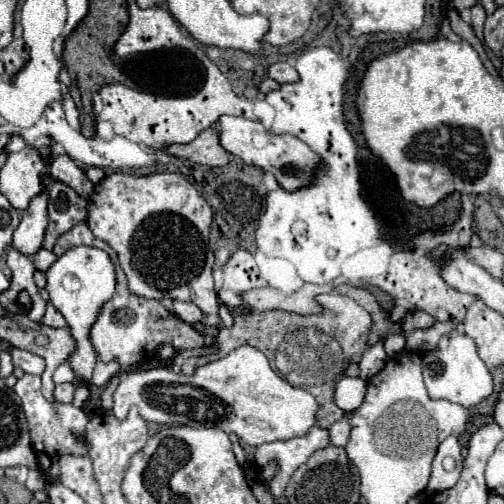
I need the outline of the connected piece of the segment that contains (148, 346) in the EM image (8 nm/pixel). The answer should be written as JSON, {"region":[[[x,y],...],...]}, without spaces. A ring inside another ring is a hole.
{"region":[[[94,240],[96,248],[102,248],[104,252],[108,252],[108,256],[112,258],[112,264],[116,268],[116,278],[118,278],[118,284],[116,284],[116,292],[112,296],[112,300],[108,300],[96,322],[92,324],[92,330],[90,330],[90,342],[98,354],[98,358],[102,362],[118,362],[122,366],[132,366],[140,360],[144,360],[146,356],[152,356],[156,352],[156,348],[160,344],[172,344],[176,350],[192,350],[196,346],[202,346],[204,344],[204,336],[200,336],[190,324],[182,322],[178,316],[174,316],[172,312],[168,312],[158,300],[146,300],[142,296],[136,296],[128,290],[128,282],[126,282],[126,274],[118,262],[118,254],[102,240]],[[116,310],[126,310],[130,312],[130,320],[120,320],[120,324],[114,324],[114,312]]]}

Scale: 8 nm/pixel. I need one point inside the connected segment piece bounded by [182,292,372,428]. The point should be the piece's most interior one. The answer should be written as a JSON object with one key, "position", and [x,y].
{"position":[312,352]}

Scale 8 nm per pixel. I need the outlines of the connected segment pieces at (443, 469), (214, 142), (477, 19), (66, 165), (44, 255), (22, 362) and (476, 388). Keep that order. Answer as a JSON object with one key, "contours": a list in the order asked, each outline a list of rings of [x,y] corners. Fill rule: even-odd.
{"contours":[[[[449,436],[438,446],[438,452],[432,462],[432,478],[426,492],[438,494],[452,488],[462,472],[462,454],[458,438]]],[[[212,126],[204,132],[200,132],[192,142],[188,144],[170,144],[164,148],[166,154],[192,160],[196,164],[208,164],[208,166],[226,166],[228,164],[228,152],[218,142],[218,128]]],[[[476,4],[472,6],[472,28],[474,28],[474,34],[482,40],[482,28],[484,28],[484,20],[486,20],[486,12],[482,8],[482,4]]],[[[68,156],[54,158],[54,162],[48,168],[48,174],[54,180],[58,180],[58,182],[68,184],[82,198],[88,198],[90,192],[92,192],[92,188],[94,188],[94,184],[86,178],[84,170],[72,158],[68,158]]],[[[42,248],[42,250],[38,250],[36,256],[34,256],[34,266],[36,266],[38,270],[46,272],[54,260],[56,260],[56,254],[50,252],[50,250],[44,250],[44,248]]],[[[8,348],[8,354],[12,356],[14,366],[20,366],[26,374],[36,374],[42,376],[44,372],[44,360],[40,360],[40,356],[20,350],[20,348]]],[[[458,332],[448,336],[446,346],[440,346],[440,348],[434,348],[434,350],[422,354],[422,374],[424,374],[424,384],[428,390],[428,396],[432,400],[444,398],[444,400],[460,404],[464,408],[470,408],[492,394],[492,376],[490,376],[486,364],[476,354],[474,340],[464,334],[458,334]]]]}

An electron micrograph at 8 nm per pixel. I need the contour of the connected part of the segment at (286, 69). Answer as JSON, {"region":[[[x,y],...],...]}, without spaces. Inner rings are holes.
{"region":[[[274,62],[268,66],[268,76],[280,84],[288,84],[288,82],[296,82],[296,70],[288,64],[288,62]]]}

